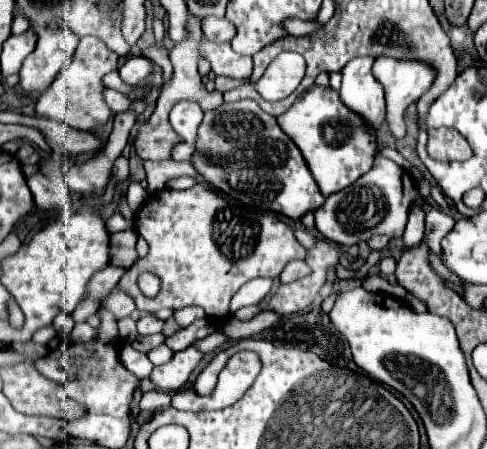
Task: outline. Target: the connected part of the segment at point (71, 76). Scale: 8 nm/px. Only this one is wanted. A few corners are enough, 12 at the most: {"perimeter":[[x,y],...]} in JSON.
{"perimeter":[[80,39],[72,63],[40,95],[36,115],[82,131],[112,117],[102,77],[120,57]]}

